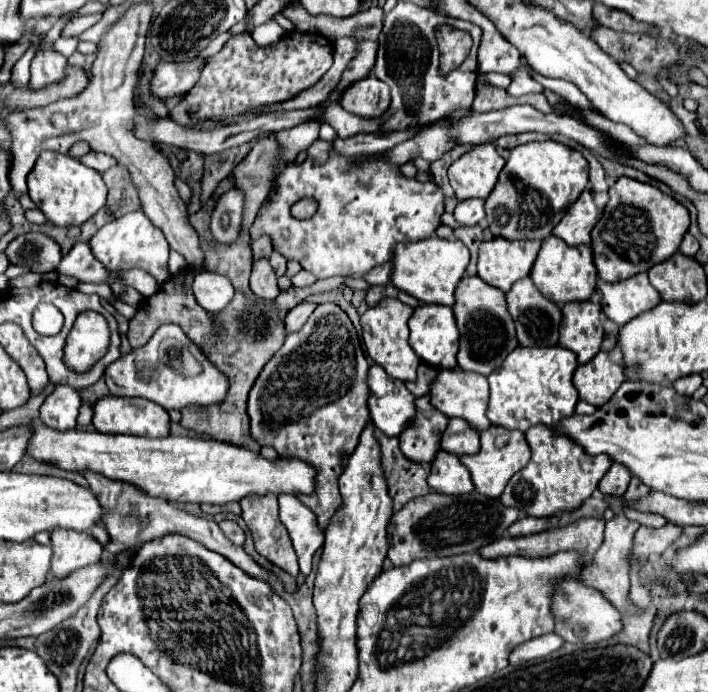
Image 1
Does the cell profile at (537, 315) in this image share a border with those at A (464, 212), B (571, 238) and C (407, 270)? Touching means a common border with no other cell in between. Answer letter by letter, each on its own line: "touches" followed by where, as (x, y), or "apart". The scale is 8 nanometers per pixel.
A: apart
B: apart
C: apart

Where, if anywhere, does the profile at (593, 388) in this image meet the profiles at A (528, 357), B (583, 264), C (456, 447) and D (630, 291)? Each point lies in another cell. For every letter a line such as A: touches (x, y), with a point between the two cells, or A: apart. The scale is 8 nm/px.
A: touches (573, 383)
B: apart
C: apart
D: apart

